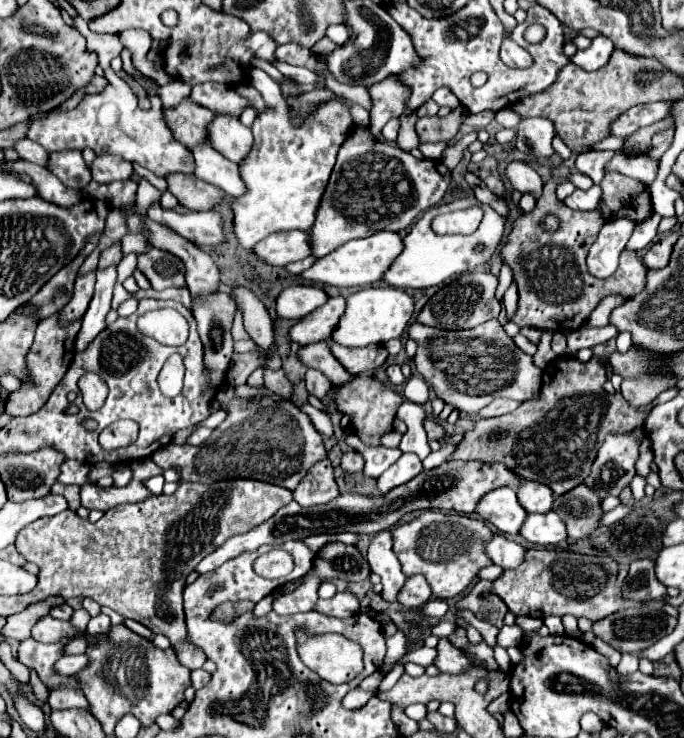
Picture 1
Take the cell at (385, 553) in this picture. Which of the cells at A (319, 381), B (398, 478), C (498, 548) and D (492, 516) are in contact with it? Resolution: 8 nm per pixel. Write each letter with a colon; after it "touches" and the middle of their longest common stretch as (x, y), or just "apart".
A: apart
B: apart
C: apart
D: apart

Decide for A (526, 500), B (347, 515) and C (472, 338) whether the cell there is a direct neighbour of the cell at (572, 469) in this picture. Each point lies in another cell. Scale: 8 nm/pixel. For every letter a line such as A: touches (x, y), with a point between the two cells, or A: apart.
A: touches (542, 483)
B: touches (491, 462)
C: touches (541, 380)

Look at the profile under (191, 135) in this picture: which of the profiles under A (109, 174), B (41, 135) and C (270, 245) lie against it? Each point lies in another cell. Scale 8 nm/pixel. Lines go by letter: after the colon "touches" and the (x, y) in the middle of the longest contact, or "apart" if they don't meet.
A: apart
B: touches (173, 131)
C: apart

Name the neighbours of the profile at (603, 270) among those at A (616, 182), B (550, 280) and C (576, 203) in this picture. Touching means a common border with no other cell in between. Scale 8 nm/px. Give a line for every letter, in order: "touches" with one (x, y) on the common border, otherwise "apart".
A: touches (620, 218)
B: touches (587, 255)
C: apart

